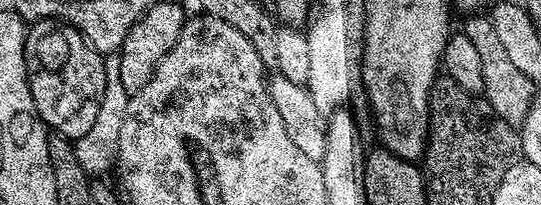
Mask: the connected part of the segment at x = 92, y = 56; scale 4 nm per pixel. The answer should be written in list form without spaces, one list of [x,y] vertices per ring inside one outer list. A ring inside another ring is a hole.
[[[44,20],[28,29],[25,40],[25,68],[33,104],[48,131],[74,140],[85,136],[97,120],[105,96],[105,58],[87,45],[87,39],[65,22]]]

